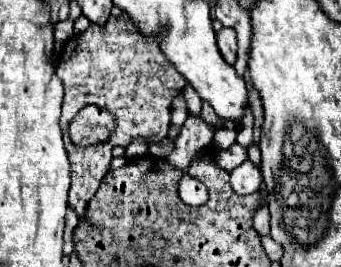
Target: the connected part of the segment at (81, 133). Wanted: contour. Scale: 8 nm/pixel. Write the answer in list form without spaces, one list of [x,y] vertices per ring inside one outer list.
[[[85,106],[77,112],[73,122],[69,124],[69,136],[73,144],[79,146],[95,146],[111,138],[115,128],[115,116],[97,106]]]

